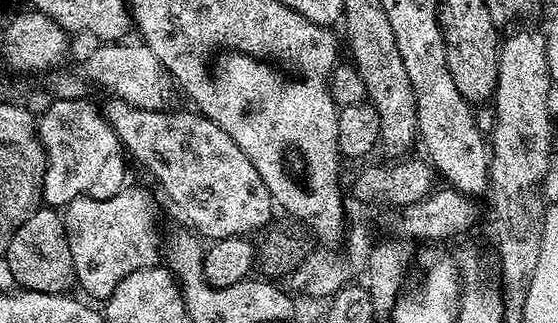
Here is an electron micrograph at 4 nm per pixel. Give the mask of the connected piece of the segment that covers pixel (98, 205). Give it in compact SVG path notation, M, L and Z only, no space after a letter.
M139 188L118 192L104 200L76 196L72 204L67 205L62 218L67 227L78 287L83 287L92 301L106 301L129 274L152 267L158 256L160 259L161 236L155 233L155 204L150 194Z

